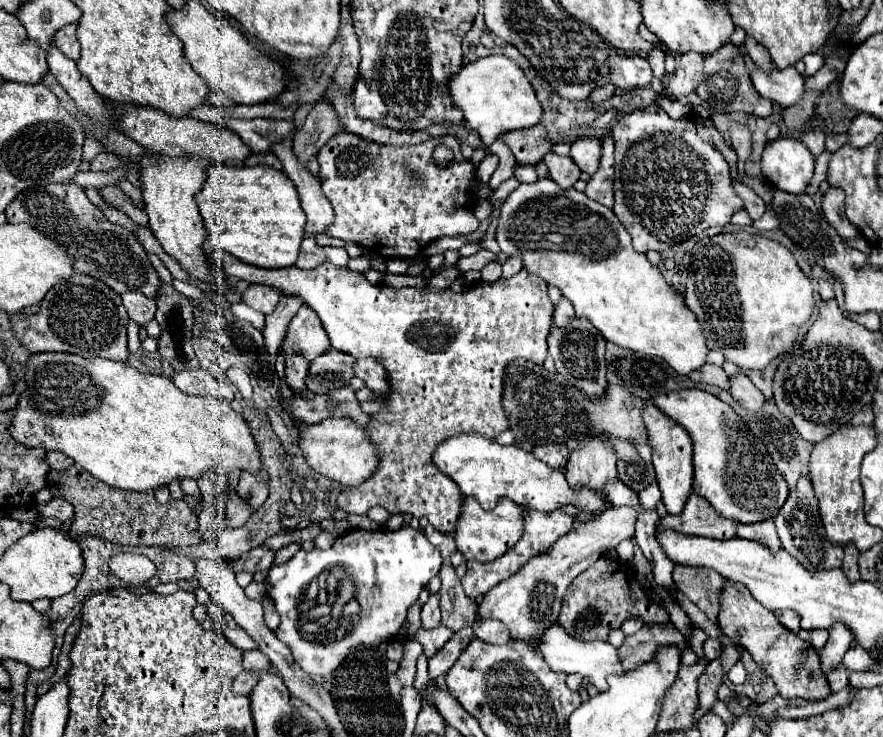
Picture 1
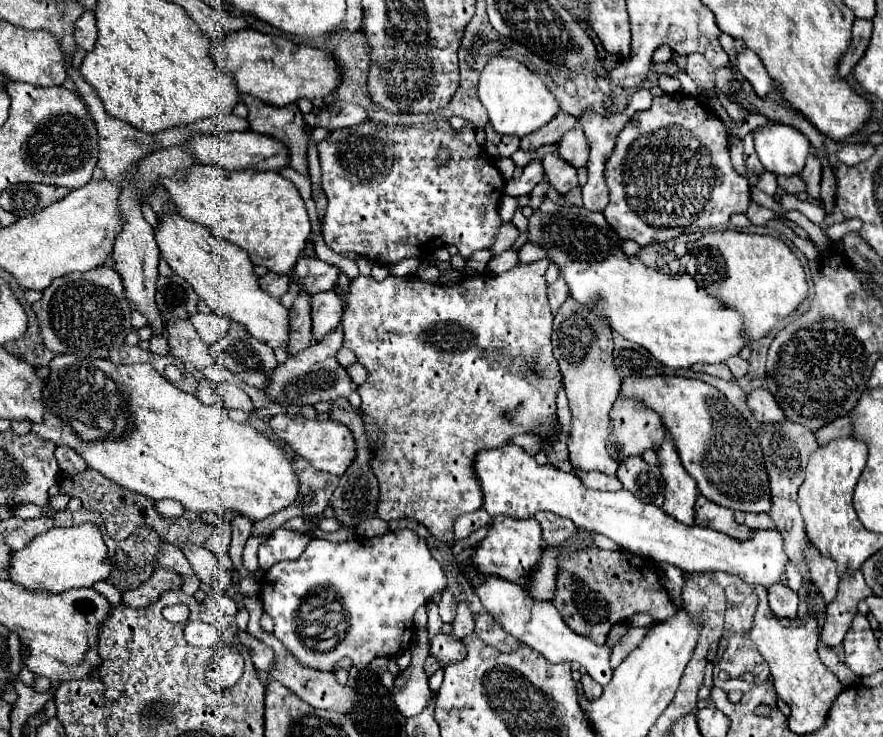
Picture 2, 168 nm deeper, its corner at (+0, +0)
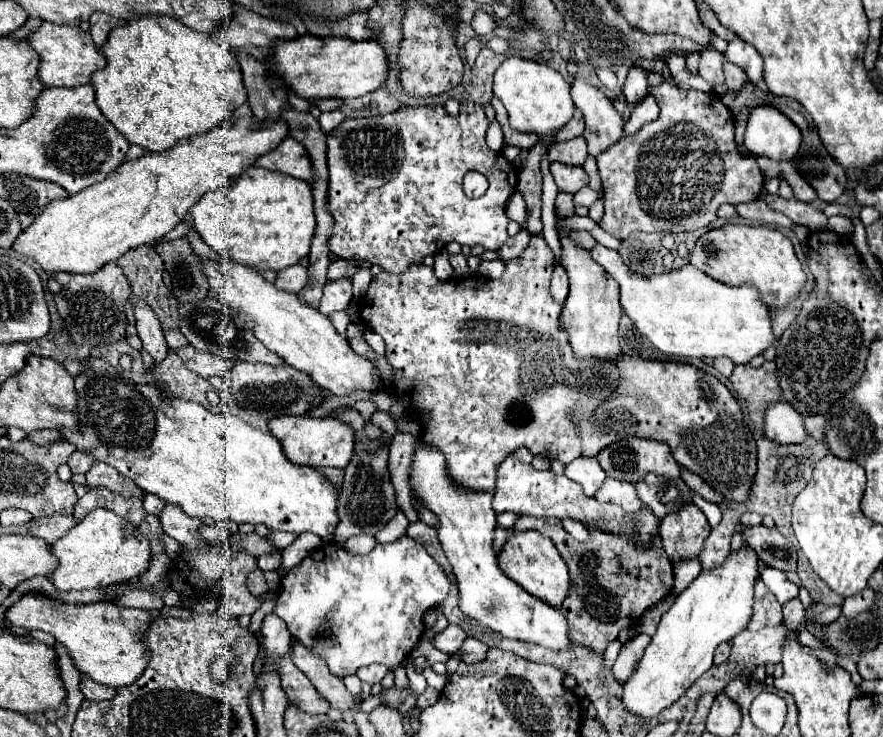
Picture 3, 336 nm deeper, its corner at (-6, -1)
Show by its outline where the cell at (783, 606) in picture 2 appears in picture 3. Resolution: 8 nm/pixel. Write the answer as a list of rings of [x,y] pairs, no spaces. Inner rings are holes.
[[[765,569],[763,573],[761,573],[761,581],[767,585],[767,589],[777,597],[777,601],[781,603],[781,605],[785,605],[785,603],[789,603],[791,599],[795,599],[795,597],[799,597],[799,587],[795,585],[795,583],[791,583],[791,581],[787,581],[787,577],[785,577],[785,573],[783,571],[779,571],[779,569]]]

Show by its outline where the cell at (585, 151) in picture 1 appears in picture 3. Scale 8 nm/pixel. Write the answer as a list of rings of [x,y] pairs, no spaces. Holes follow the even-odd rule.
[[[575,137],[571,141],[563,141],[563,143],[553,143],[551,151],[549,151],[551,161],[559,161],[565,165],[577,165],[581,167],[589,153],[587,153],[587,143],[585,137]]]

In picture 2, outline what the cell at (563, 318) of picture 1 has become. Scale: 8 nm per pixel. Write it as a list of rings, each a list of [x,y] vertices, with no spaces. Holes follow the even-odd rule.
[[[557,278],[553,284],[547,286],[547,298],[549,298],[553,314],[557,314],[559,306],[565,302],[567,294],[569,294],[569,290],[567,290],[567,284],[563,282],[563,278]]]

